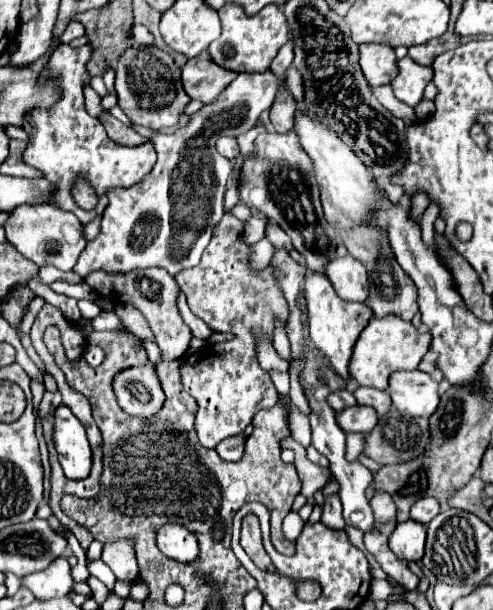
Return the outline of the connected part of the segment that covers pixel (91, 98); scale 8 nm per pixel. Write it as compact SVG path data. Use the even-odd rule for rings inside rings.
M86 85L84 99L86 99L86 111L88 111L92 117L98 117L100 113L104 113L104 109L100 107L100 95L98 95L90 85Z

